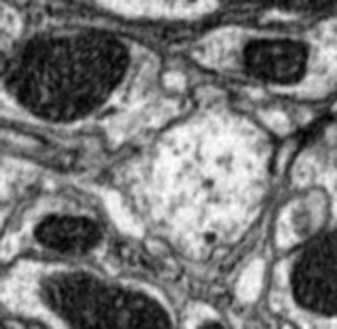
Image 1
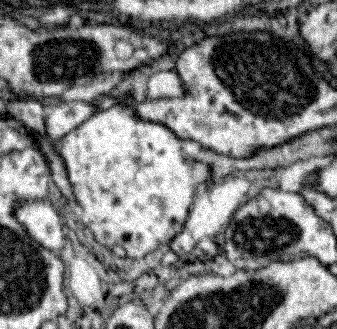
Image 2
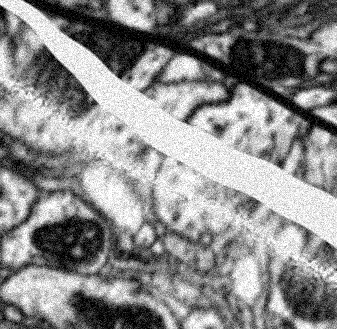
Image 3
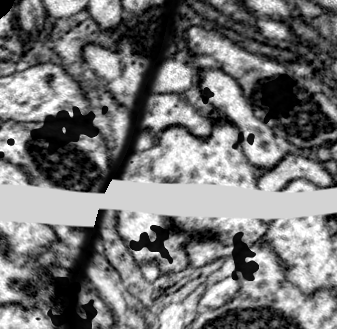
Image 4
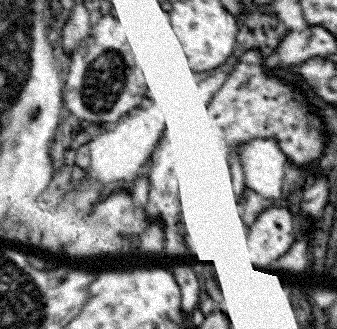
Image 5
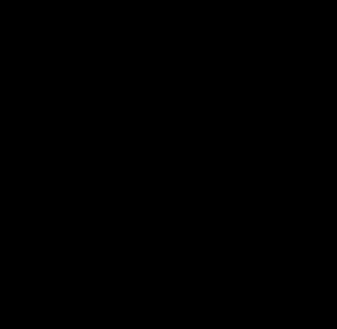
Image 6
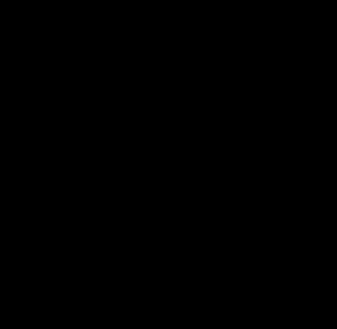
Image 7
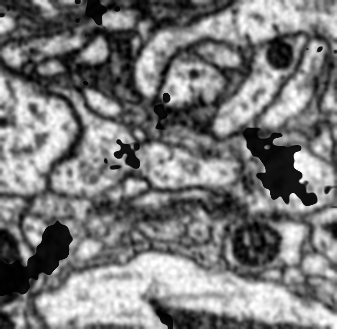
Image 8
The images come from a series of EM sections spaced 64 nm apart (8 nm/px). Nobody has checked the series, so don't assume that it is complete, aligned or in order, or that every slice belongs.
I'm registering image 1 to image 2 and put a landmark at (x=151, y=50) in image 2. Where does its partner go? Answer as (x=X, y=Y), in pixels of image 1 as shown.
(x=185, y=50)

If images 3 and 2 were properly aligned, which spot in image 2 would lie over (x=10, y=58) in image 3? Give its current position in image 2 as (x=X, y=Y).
(x=330, y=57)

